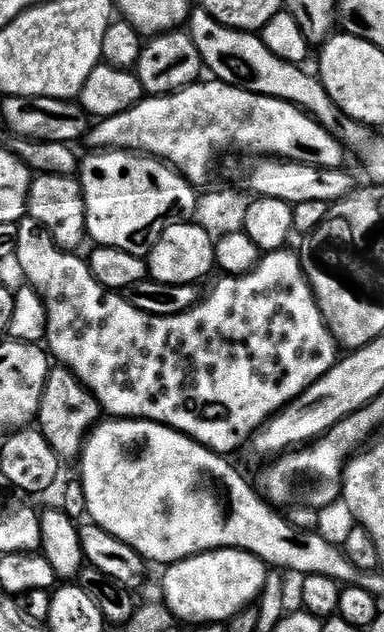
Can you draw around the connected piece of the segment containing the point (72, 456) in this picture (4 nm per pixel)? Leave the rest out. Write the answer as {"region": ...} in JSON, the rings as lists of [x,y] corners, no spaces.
{"region":[[[52,368],[47,377],[45,391],[41,395],[37,427],[49,439],[49,447],[59,457],[60,462],[78,462],[83,455],[83,446],[91,436],[92,429],[100,424],[101,410],[97,399],[76,379],[69,370]]]}

